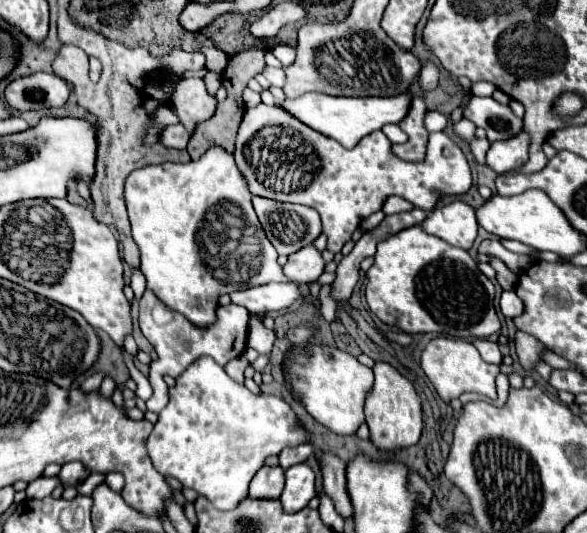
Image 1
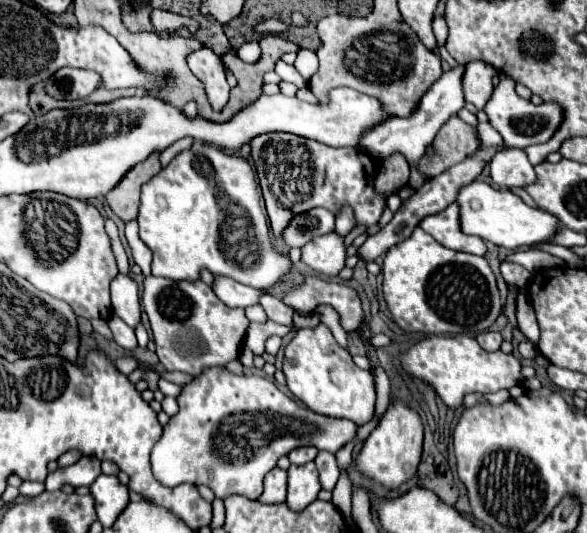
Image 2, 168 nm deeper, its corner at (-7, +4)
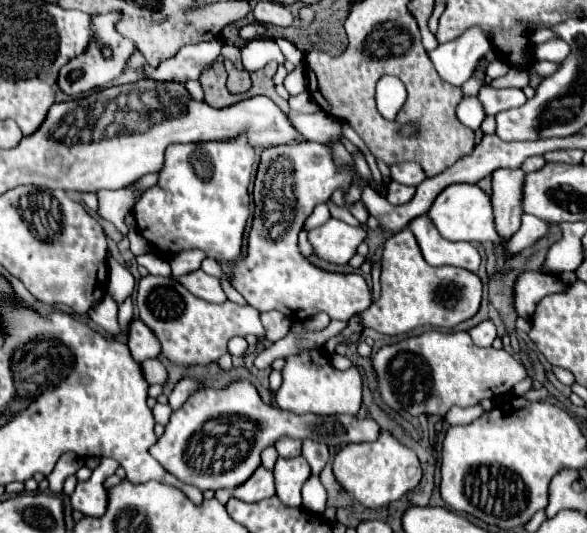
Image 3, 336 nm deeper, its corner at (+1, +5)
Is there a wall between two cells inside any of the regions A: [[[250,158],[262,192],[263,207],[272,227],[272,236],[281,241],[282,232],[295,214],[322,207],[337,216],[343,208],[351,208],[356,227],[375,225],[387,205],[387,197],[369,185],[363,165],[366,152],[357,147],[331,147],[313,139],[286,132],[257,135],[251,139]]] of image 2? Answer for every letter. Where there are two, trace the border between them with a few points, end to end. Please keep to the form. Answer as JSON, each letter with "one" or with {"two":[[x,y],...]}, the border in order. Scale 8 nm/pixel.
{"A":"one"}

